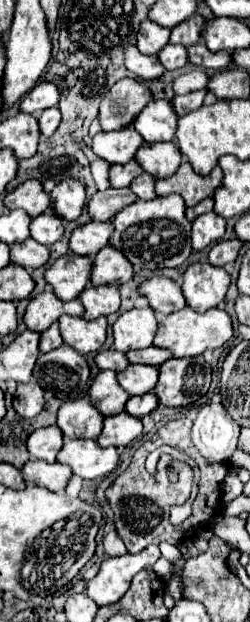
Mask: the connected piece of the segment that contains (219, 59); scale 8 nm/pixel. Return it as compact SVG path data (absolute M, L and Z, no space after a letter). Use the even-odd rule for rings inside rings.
M194 44L188 48L188 60L194 66L202 66L206 70L224 70L232 62L230 52L212 52L204 44Z

